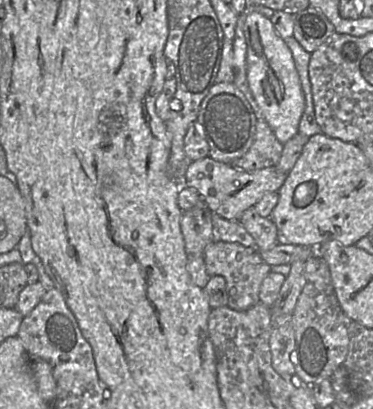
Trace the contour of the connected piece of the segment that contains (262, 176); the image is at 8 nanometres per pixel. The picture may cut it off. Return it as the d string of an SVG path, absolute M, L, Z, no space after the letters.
M206 157L190 163L186 172L186 185L198 191L213 213L230 221L239 221L244 212L254 207L264 195L279 192L287 176L275 166L246 172Z

